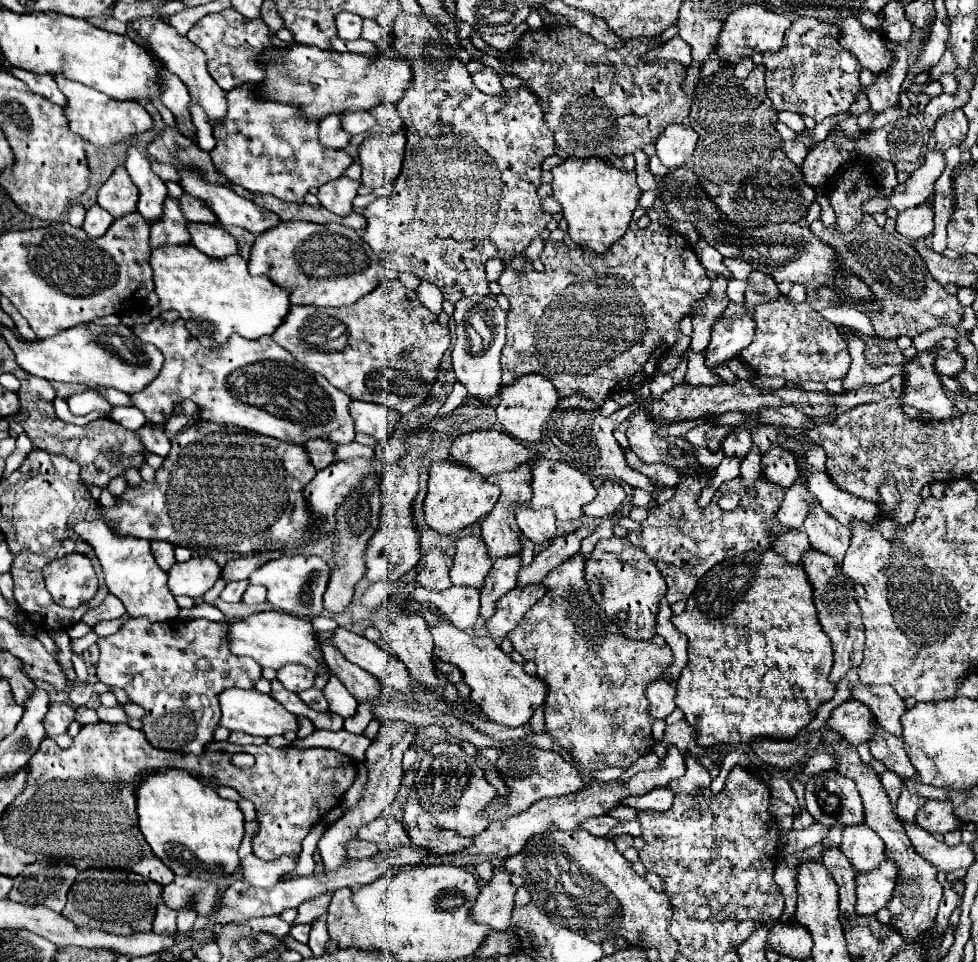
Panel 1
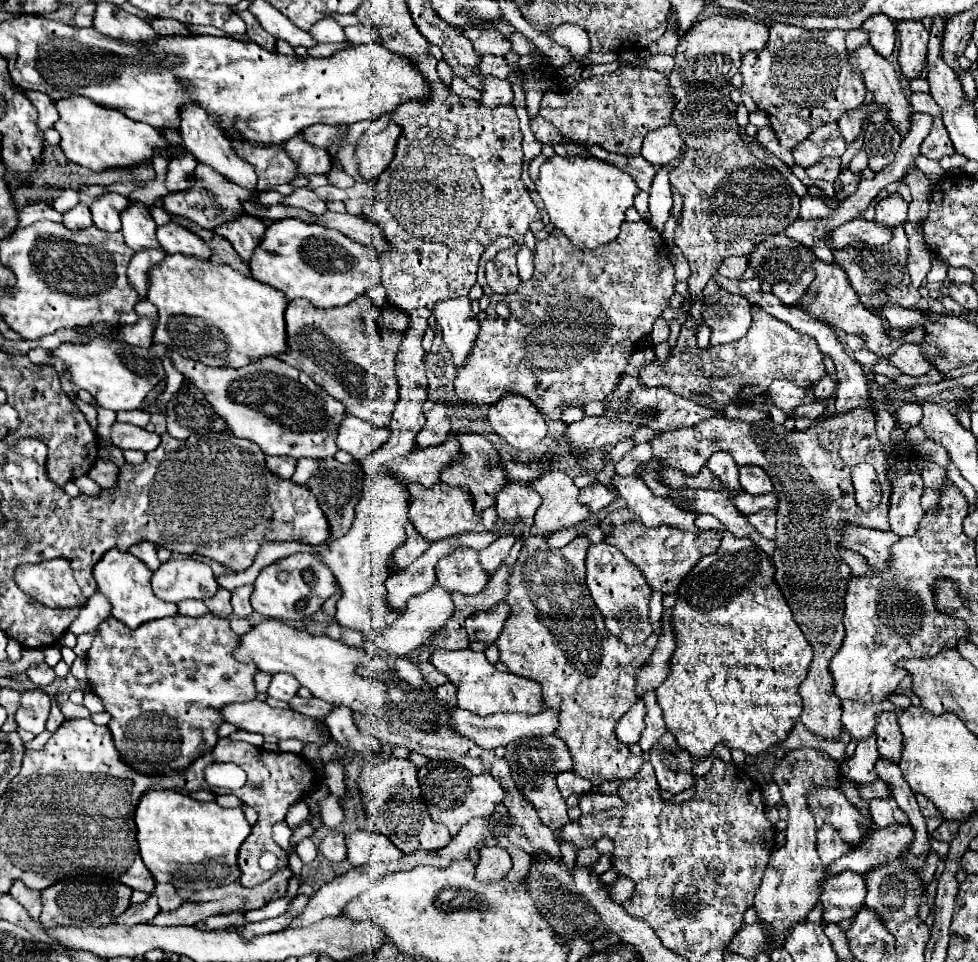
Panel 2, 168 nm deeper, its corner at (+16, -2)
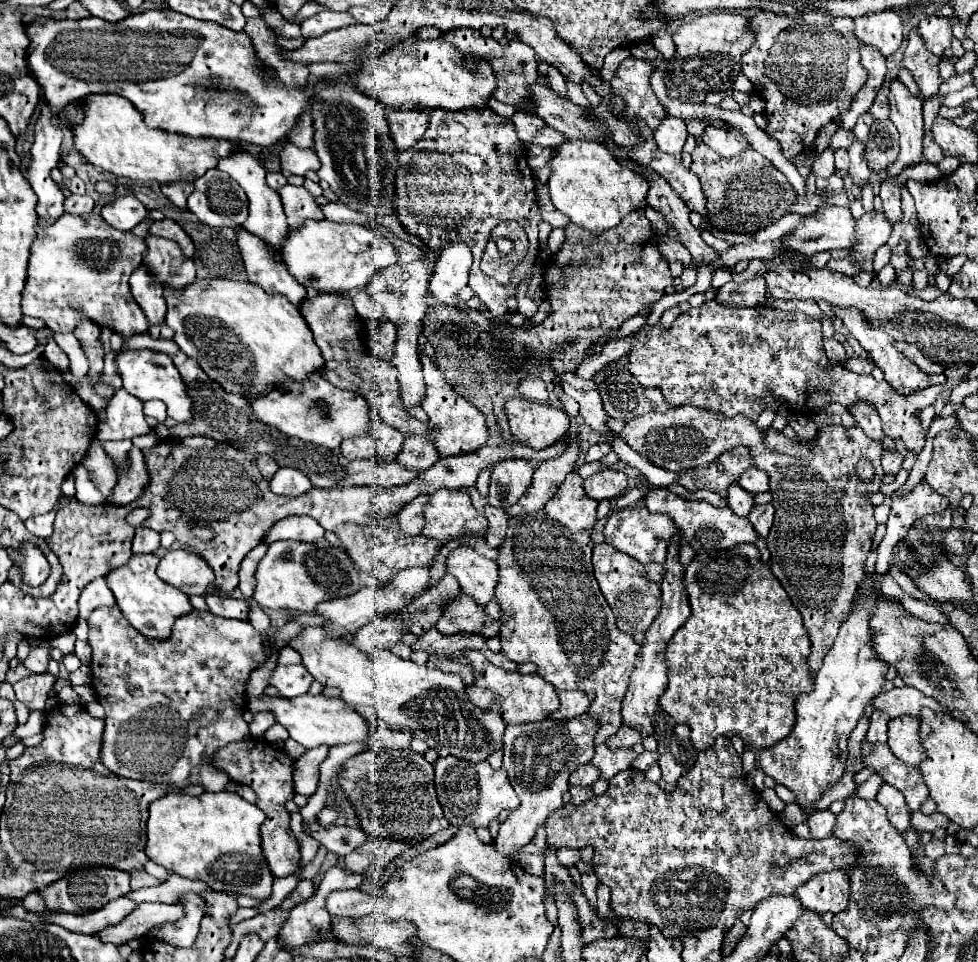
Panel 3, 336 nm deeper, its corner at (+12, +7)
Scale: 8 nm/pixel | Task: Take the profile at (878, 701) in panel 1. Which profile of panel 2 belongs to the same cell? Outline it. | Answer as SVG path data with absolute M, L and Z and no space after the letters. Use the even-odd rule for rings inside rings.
M880 712L880 716L876 716L874 736L878 742L880 754L892 762L898 762L900 750L902 750L902 734L894 712Z

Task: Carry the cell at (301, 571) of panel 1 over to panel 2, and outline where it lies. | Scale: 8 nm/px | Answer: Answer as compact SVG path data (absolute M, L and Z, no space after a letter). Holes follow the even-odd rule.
M294 554L282 560L276 560L274 564L260 570L258 578L254 580L254 592L252 592L252 608L266 616L276 620L302 620L304 616L310 616L322 608L322 604L336 592L334 574L330 568L310 554Z

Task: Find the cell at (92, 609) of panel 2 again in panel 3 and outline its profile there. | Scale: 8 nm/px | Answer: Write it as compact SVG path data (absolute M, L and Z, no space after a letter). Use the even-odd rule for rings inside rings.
M94 579L92 583L88 583L88 587L84 587L82 595L80 595L80 617L88 619L90 613L96 607L114 607L114 595L110 591L110 587L106 585L106 579Z

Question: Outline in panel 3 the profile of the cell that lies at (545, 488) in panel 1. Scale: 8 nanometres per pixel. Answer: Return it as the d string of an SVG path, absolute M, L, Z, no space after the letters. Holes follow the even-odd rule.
M572 471L566 475L564 483L558 487L556 495L546 503L544 511L568 527L572 533L584 531L584 529L594 529L596 525L596 507L598 501L588 499L584 487L582 487L582 477Z

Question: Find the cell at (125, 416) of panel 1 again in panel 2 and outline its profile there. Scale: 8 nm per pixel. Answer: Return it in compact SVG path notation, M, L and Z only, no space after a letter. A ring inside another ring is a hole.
M116 412L116 420L118 422L130 422L136 426L146 426L150 422L150 414L148 412Z

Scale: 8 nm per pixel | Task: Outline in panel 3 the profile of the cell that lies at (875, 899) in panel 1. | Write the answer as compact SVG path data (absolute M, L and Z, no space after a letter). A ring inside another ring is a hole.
M836 869L812 877L808 883L796 887L794 895L800 899L800 903L804 903L806 909L812 909L820 915L826 911L836 915L848 905L848 885L848 873L844 869Z

